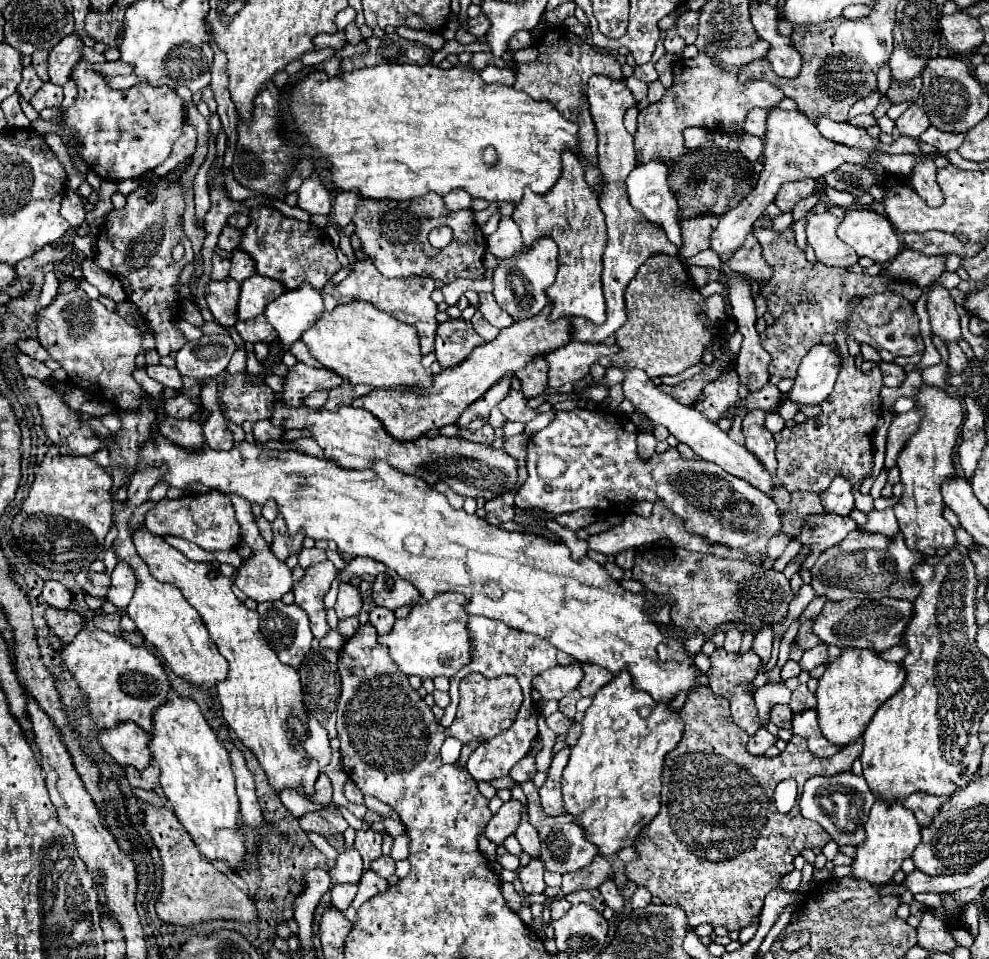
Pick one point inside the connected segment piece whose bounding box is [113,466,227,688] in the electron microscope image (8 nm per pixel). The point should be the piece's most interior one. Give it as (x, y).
(161, 614)

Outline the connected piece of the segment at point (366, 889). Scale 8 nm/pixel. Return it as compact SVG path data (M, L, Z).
M367 870L367 872L363 874L361 882L359 882L359 892L357 892L357 896L353 898L351 906L353 906L353 908L359 908L365 900L373 898L373 896L379 894L379 892L385 892L385 888L389 888L387 880L383 880L381 876L377 876L373 870Z

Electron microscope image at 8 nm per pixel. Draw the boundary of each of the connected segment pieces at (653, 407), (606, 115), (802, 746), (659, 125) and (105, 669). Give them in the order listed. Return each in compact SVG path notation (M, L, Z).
M635 368L635 370L625 370L625 374L627 374L627 378L623 382L625 398L629 398L639 410L643 410L655 424L663 424L679 442L687 444L703 460L719 464L725 472L729 472L741 480L747 480L749 484L753 484L755 488L759 488L765 494L769 494L773 490L773 486L775 486L773 476L769 476L769 472L765 472L765 468L761 468L759 460L745 446L735 444L715 422L705 420L705 416L701 416L695 408L683 406L673 396L661 392L645 372Z
M591 76L587 82L587 102L589 102L589 112L595 122L597 138L599 138L599 168L601 176L605 178L605 188L599 196L599 206L605 214L605 224L607 224L607 246L603 252L603 294L607 300L607 322L601 324L601 328L593 328L593 324L585 324L585 320L571 320L573 326L573 340L575 342L589 342L589 344L601 344L607 336L615 334L627 320L625 314L625 300L623 292L627 284L633 280L637 274L639 266L653 254L667 254L673 258L679 258L685 266L697 265L701 267L713 267L722 272L722 264L719 256L711 249L700 252L688 258L680 258L677 248L673 248L659 226L655 222L649 222L639 210L635 210L629 204L629 196L625 190L625 180L629 172L637 166L635 162L635 152L633 152L633 136L625 130L623 126L623 116L625 112L637 104L629 88L625 86L625 80L613 80L609 76Z
M709 686L695 688L687 696L679 716L685 728L681 742L665 756L661 812L649 826L641 830L641 836L635 844L639 856L635 862L625 866L625 874L631 882L661 898L663 904L683 908L689 918L689 928L693 930L699 924L711 924L714 928L722 926L728 931L740 931L753 920L753 916L761 912L765 894L775 890L781 876L793 870L793 858L805 849L822 849L831 840L831 836L819 824L801 816L799 804L795 804L789 814L779 814L773 798L775 786L785 778L793 778L801 788L811 776L831 776L851 770L855 758L861 756L863 740L855 740L849 744L849 748L843 748L831 758L819 758L811 754L803 736L793 736L787 748L775 758L751 756L747 752L747 732L733 722L729 702L721 696L715 696Z
M759 38L757 42L753 42L751 46L745 46L745 48L727 48L727 50L723 50L721 56L709 56L705 52L699 52L695 58L677 60L673 66L673 86L665 90L665 94L659 102L655 102L639 112L635 148L641 150L643 162L657 160L657 156L661 156L661 160L675 160L677 156L681 156L683 154L683 130L689 126L721 128L725 134L743 134L741 124L745 120L745 112L749 112L753 108L771 108L773 104L779 104L785 98L785 94L779 88L775 88L773 84L763 82L763 80L749 80L747 84L741 84L737 80L741 66L767 56L767 52L769 52L769 44Z
M87 628L77 634L77 640L63 648L61 658L83 690L87 708L97 726L115 728L117 724L131 720L145 732L151 732L153 712L169 700L171 682L161 660L147 646L133 646L121 636Z

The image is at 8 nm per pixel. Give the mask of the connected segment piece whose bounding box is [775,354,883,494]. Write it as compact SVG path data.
M845 354L841 374L835 382L835 388L827 400L821 402L821 414L815 418L807 418L801 424L795 424L791 428L783 428L775 434L777 442L777 478L789 492L817 492L821 494L835 476L843 476L851 482L851 486L861 484L865 478L873 472L873 432L875 424L881 416L881 386L883 386L883 374L879 368L871 368L869 372L861 372L855 366L855 360Z

